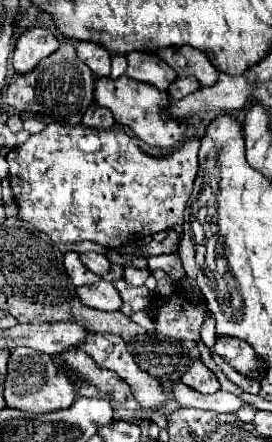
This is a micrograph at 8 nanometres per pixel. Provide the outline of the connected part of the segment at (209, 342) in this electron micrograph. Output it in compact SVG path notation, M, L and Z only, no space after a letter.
M214 316L210 320L206 320L206 328L202 328L202 342L208 346L210 352L214 352L214 344L216 344L216 336L214 336Z

